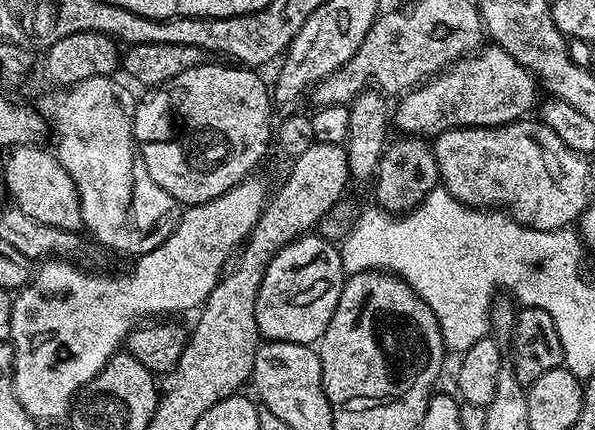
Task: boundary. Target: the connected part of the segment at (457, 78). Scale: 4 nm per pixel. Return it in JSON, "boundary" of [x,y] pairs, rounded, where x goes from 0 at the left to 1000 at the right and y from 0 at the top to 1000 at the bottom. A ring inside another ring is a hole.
{"boundary":[[[820,100],[812,107],[805,119],[773,135],[765,151],[746,163],[745,170],[733,172],[723,188],[713,191],[711,198],[677,219],[676,233],[679,235],[672,244],[672,256],[667,251],[662,263],[662,291],[664,298],[672,298],[671,305],[679,314],[704,314],[714,323],[729,323],[738,309],[748,309],[758,300],[782,300],[783,295],[824,295],[825,291],[854,291],[861,281],[872,281],[886,274],[887,263],[901,244],[901,207],[904,209],[904,191],[899,179],[894,177],[894,167],[884,156],[877,156],[877,147],[871,147],[871,137],[864,137],[857,130],[849,114],[840,112],[832,100]]]}

